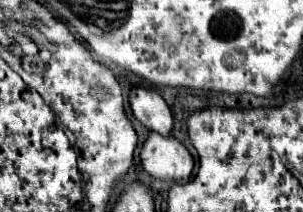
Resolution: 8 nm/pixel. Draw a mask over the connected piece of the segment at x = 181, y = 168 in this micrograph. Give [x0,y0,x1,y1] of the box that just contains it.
[141,133,193,181]

